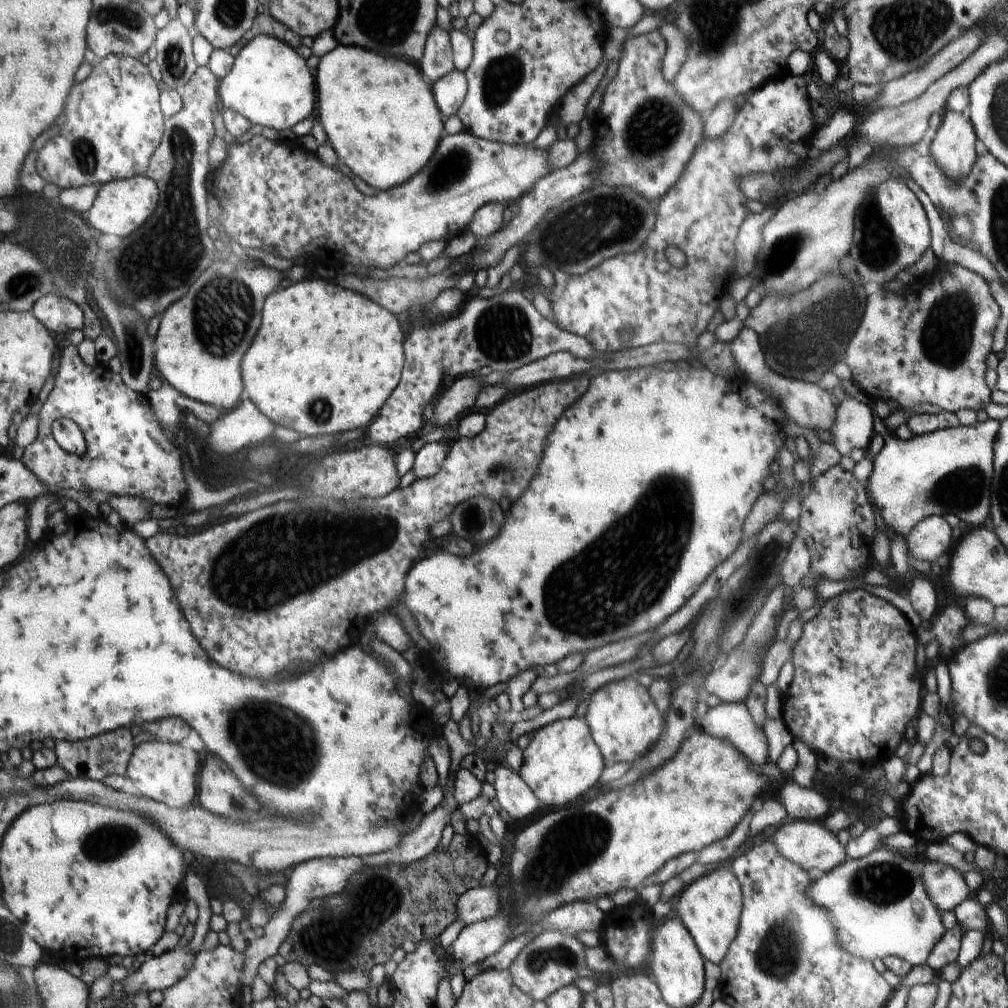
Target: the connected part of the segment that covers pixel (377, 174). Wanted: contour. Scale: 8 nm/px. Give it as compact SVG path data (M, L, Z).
M337 44L328 54L321 56L316 69L316 82L319 82L320 89L317 120L326 130L326 136L340 162L344 162L368 186L381 191L410 181L416 173L426 168L436 152L444 126L440 120L440 110L434 102L433 86L424 82L414 64L398 58L386 58L360 46Z

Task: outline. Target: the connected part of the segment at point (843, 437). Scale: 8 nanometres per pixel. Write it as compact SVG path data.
M856 399L843 400L836 409L835 423L831 428L836 450L841 455L850 455L852 449L871 451L876 443L874 416L867 403Z

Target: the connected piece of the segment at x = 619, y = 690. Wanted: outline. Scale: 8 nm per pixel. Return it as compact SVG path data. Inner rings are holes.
M626 677L605 684L592 693L584 720L591 729L596 746L603 751L609 765L614 763L631 763L646 755L648 748L660 738L664 720L659 707L655 705L649 690L637 679Z

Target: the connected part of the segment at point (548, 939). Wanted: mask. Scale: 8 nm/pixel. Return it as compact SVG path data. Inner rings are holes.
M544 931L530 939L509 970L519 989L534 1001L546 1001L552 993L574 984L576 978L592 976L592 969L585 959L585 945L576 937L560 931Z

